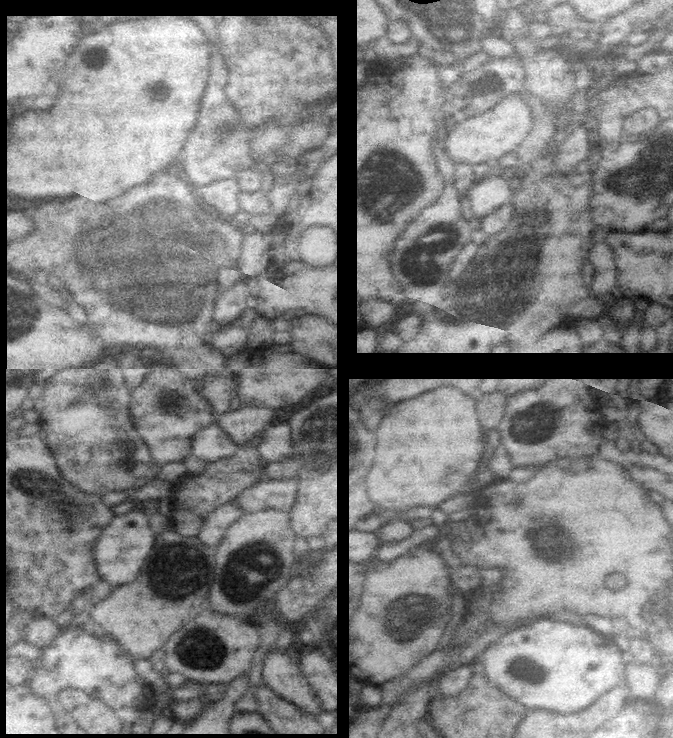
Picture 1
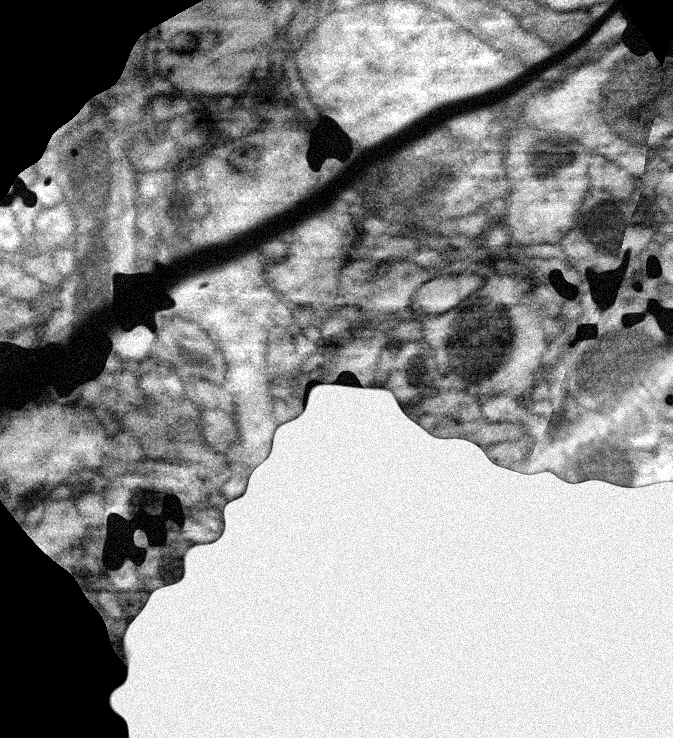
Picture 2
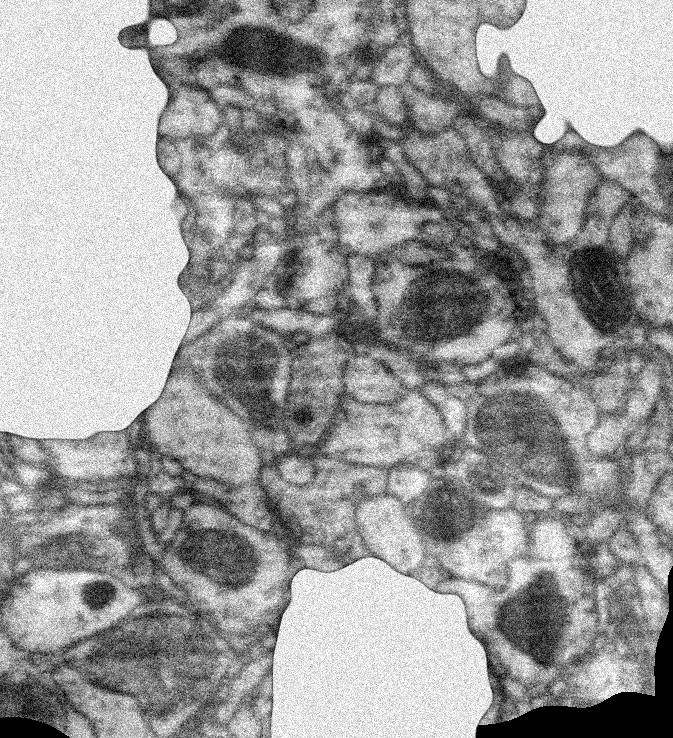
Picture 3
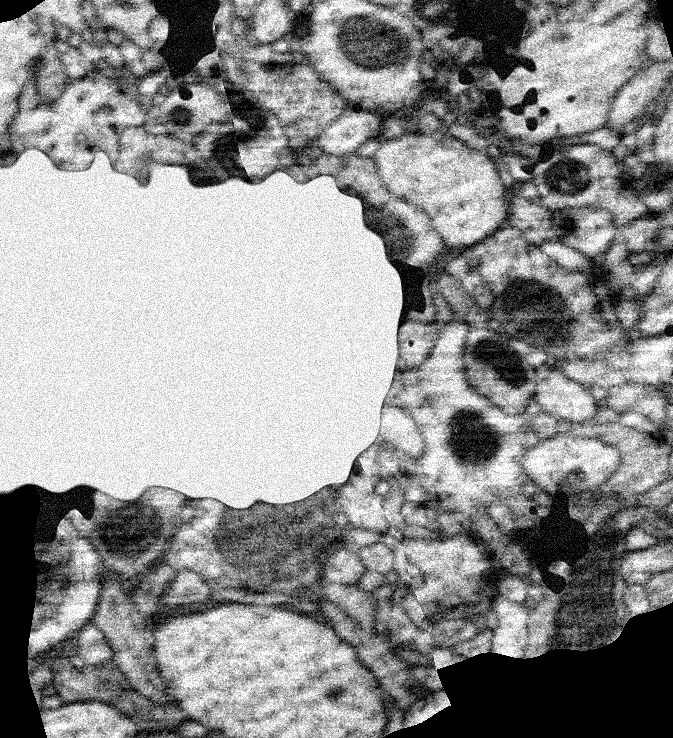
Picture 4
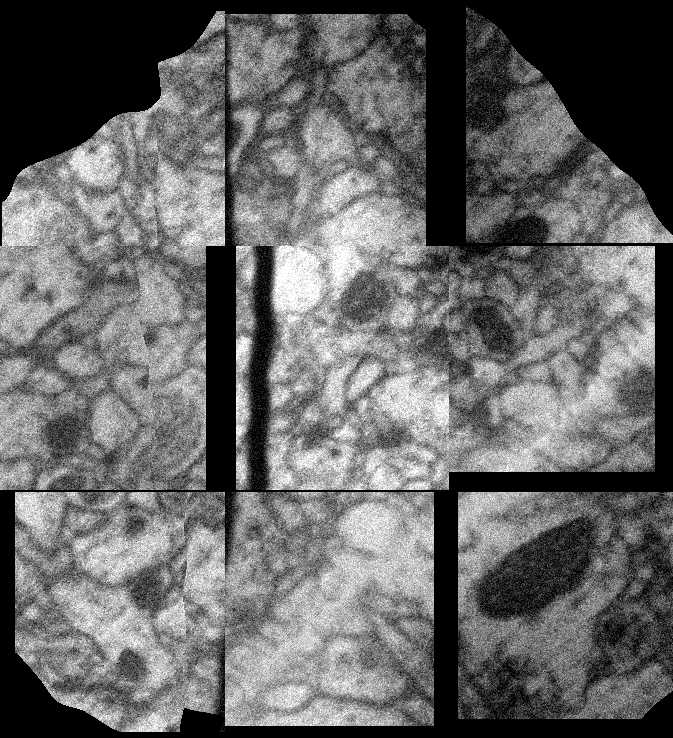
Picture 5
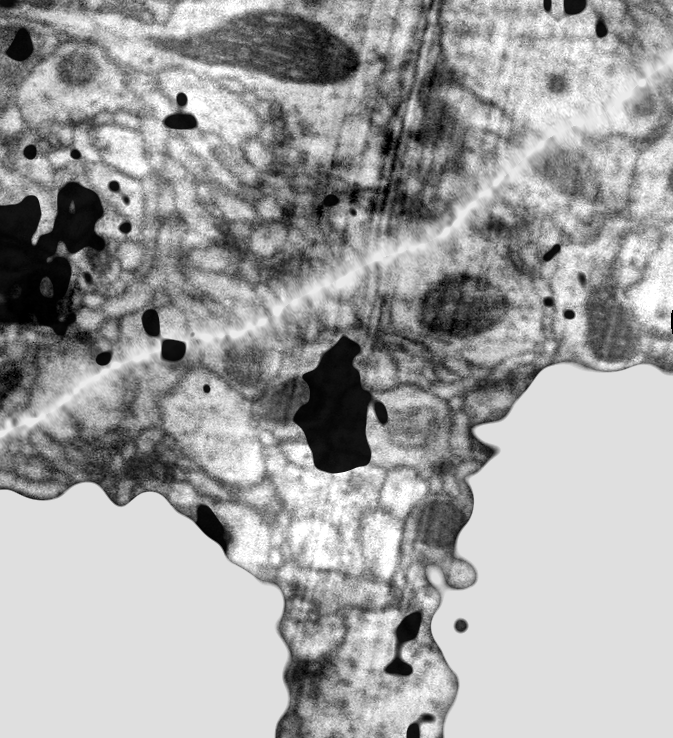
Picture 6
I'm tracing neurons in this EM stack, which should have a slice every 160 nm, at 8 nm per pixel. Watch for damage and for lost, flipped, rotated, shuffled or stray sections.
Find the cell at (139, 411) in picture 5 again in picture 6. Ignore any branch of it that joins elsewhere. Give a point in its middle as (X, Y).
(328, 492)

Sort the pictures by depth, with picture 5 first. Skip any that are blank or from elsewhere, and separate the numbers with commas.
5, 6, 3, 2, 4, 1

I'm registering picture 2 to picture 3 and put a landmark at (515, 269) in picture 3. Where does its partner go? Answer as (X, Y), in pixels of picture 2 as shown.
(531, 260)

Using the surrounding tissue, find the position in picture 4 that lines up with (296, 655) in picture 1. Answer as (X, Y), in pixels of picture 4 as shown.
(258, 35)

